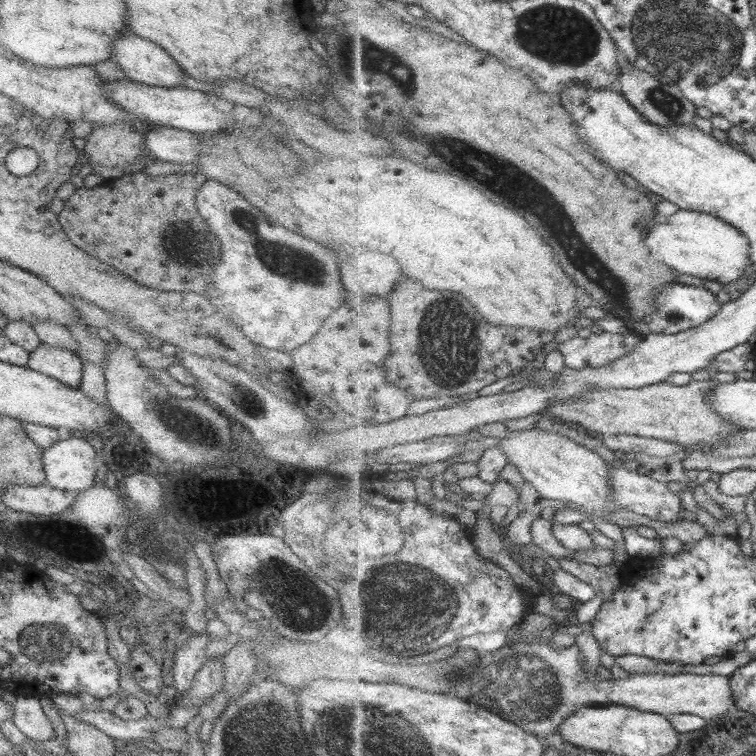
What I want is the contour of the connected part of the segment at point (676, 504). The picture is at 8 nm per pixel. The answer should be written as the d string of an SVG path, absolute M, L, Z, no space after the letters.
M625 466L610 467L610 490L612 490L612 500L616 506L627 510L632 510L663 522L675 523L681 521L679 512L681 512L681 500L675 486L658 481L649 475L639 474L637 471L629 470Z

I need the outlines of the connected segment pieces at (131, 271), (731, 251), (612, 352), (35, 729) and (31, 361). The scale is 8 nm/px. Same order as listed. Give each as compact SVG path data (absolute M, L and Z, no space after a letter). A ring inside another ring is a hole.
M137 171L133 174L127 174L124 178L110 180L107 183L99 184L97 187L79 187L75 189L75 192L63 201L63 208L57 215L59 225L62 228L62 232L66 235L69 242L75 245L78 250L97 258L99 262L107 266L111 266L114 270L124 274L131 280L138 282L142 286L147 286L151 289L156 289L164 292L193 292L196 294L205 295L209 291L210 274L213 272L213 267L219 263L221 259L221 246L217 244L217 238L213 236L213 232L209 232L209 227L205 224L205 220L199 216L198 210L196 209L195 199L196 190L202 185L202 182L206 178L197 172L178 174L173 173L170 175L149 175L142 171Z
M677 210L666 217L666 220L650 230L649 224L653 223L653 216L645 222L645 228L649 231L647 246L652 255L666 265L666 269L717 281L722 285L744 277L745 270L751 262L751 245L749 239L737 227L724 222L718 216L691 210Z
M603 331L587 338L576 336L558 343L556 351L561 353L565 366L581 371L615 363L619 358L631 354L643 339L644 336L637 332L623 335Z
M20 695L12 706L12 722L31 742L44 742L54 738L50 721L39 704L39 696Z
M41 342L28 357L27 369L57 379L71 388L78 388L83 374L83 362L79 355Z

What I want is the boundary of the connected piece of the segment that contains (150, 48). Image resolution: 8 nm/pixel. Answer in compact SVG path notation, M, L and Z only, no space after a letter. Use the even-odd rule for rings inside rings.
M129 34L117 37L110 46L110 59L130 81L154 87L179 87L183 71L175 61L158 45L146 38Z

